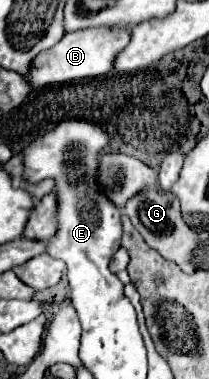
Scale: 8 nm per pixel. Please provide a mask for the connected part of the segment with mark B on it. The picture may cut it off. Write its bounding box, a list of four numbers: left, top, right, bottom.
[25,30,129,86]

